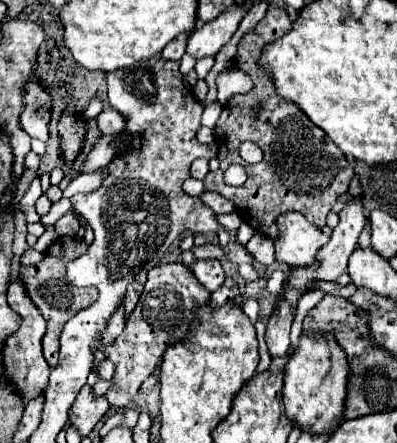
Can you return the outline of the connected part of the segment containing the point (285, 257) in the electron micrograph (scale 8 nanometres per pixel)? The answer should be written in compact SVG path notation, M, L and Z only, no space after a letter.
M299 211L281 213L275 223L279 227L279 235L273 239L275 259L293 267L315 265L315 253L327 243L327 235Z

